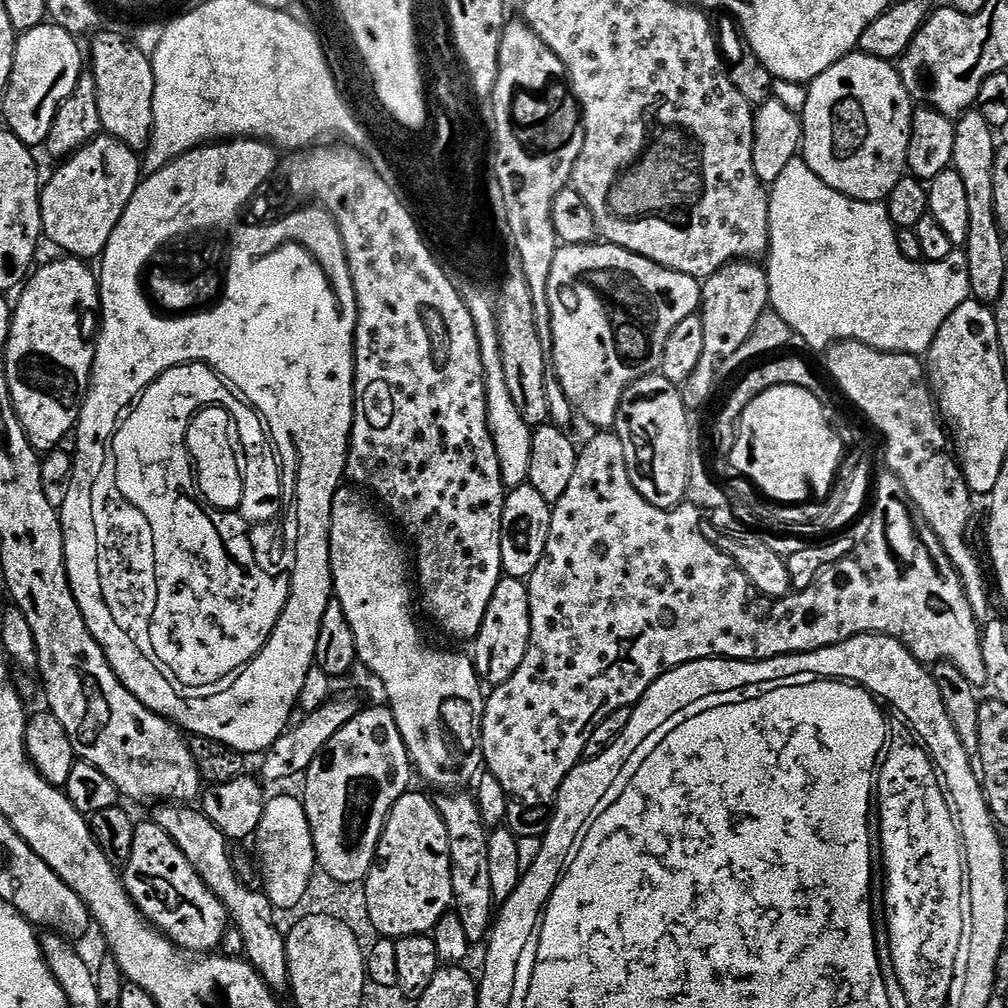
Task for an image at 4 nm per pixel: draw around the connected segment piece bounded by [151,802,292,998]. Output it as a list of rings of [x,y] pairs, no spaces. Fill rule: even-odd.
[[[160,802],[155,805],[151,819],[186,854],[186,862],[194,866],[194,870],[202,878],[202,882],[217,898],[224,903],[224,909],[228,912],[231,923],[241,932],[244,939],[244,953],[252,969],[266,982],[272,995],[284,998],[292,991],[290,982],[290,970],[288,969],[288,955],[286,954],[286,936],[283,931],[276,929],[277,913],[274,911],[268,897],[263,891],[255,892],[247,888],[236,877],[236,864],[232,861],[232,852],[228,837],[206,818],[206,814],[199,807],[189,806],[184,802]]]

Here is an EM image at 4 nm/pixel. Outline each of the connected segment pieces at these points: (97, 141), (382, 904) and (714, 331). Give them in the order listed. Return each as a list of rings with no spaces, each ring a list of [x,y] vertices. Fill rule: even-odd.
[[[107,134],[97,135],[73,152],[48,181],[40,195],[39,227],[72,258],[99,258],[124,207],[142,179],[142,164],[137,153]]]
[[[409,790],[402,798],[398,798],[398,802],[394,802],[376,847],[376,861],[372,863],[363,885],[370,910],[370,922],[374,922],[377,932],[384,938],[423,936],[431,933],[436,923],[453,907],[450,842],[444,820],[431,795],[423,796],[420,792]]]
[[[751,259],[734,260],[724,268],[707,277],[702,284],[699,318],[702,322],[702,358],[694,366],[694,374],[682,385],[685,406],[689,413],[696,414],[699,408],[708,404],[716,388],[716,375],[721,375],[726,358],[738,351],[738,346],[750,338],[758,318],[769,311],[768,274],[759,263]]]

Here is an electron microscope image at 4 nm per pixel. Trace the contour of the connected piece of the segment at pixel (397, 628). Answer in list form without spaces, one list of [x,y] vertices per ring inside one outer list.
[[[341,486],[337,488],[334,494],[334,502],[332,503],[332,525],[330,526],[330,566],[332,567],[332,591],[334,598],[341,603],[342,610],[346,614],[346,620],[350,624],[350,629],[353,631],[354,642],[357,646],[357,661],[361,665],[364,663],[380,679],[380,684],[384,687],[385,694],[388,695],[388,700],[386,700],[387,707],[392,709],[394,722],[398,722],[398,730],[402,734],[404,745],[408,751],[408,757],[412,759],[413,769],[418,773],[419,779],[421,776],[426,783],[440,788],[436,790],[460,790],[465,787],[464,783],[472,775],[471,780],[481,771],[484,763],[484,752],[480,749],[480,721],[484,715],[486,692],[482,687],[480,675],[476,673],[476,665],[471,655],[463,656],[460,652],[447,652],[444,648],[431,648],[430,645],[424,644],[424,636],[420,633],[420,628],[416,625],[415,618],[412,617],[414,592],[413,589],[411,592],[407,588],[408,572],[410,576],[409,561],[408,564],[404,561],[404,552],[400,549],[400,544],[396,541],[396,536],[392,533],[392,528],[380,517],[379,511],[381,512],[381,509],[363,491],[357,490],[352,486]]]

